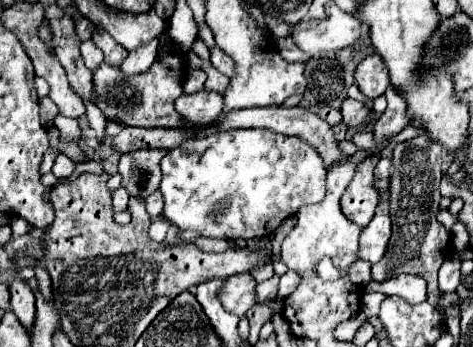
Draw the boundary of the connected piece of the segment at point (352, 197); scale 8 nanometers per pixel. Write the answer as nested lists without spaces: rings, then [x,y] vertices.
[[[370,153],[354,173],[348,189],[340,199],[340,209],[348,221],[356,223],[358,227],[366,227],[374,217],[374,209],[378,205],[378,191],[372,187],[374,181],[374,167],[380,161],[378,153]]]

